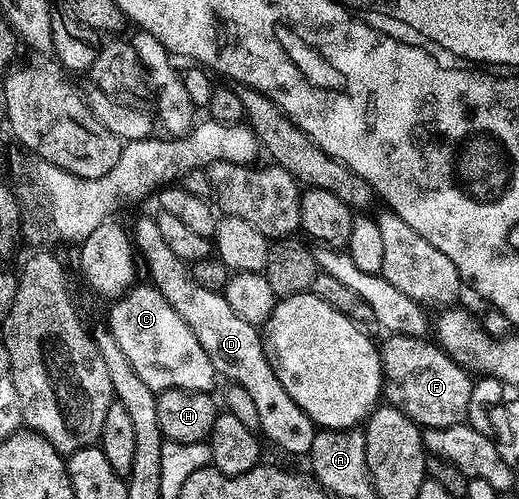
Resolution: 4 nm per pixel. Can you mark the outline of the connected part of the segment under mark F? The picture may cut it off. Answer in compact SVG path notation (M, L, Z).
M392 335L386 339L379 348L386 403L401 409L423 428L448 428L464 423L473 383L472 377L467 377L468 369L451 359L442 347L426 344L426 339Z

